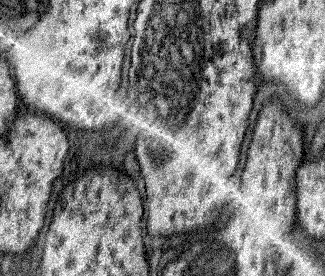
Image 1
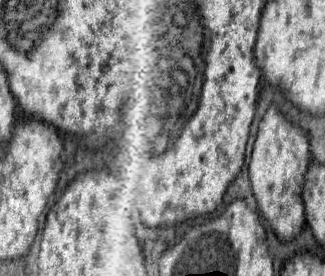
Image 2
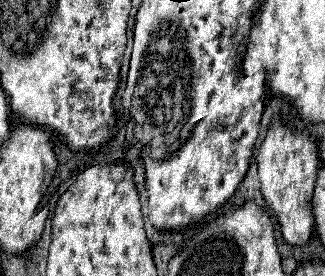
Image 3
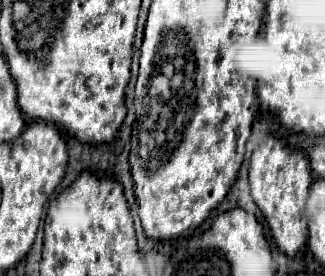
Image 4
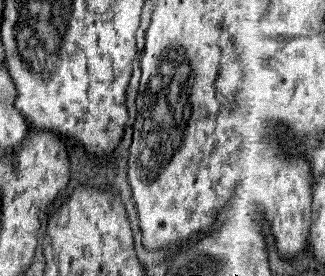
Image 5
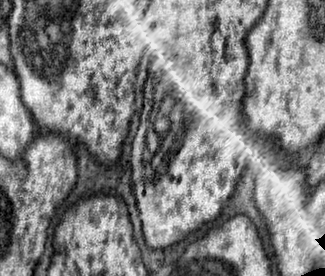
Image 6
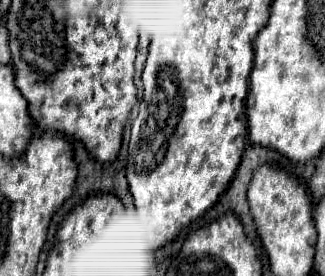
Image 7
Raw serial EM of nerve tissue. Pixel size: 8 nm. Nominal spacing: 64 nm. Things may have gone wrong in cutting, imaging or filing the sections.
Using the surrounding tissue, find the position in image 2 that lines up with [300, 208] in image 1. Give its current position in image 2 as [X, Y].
[306, 205]

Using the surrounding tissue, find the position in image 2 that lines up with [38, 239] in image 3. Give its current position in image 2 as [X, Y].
[28, 252]

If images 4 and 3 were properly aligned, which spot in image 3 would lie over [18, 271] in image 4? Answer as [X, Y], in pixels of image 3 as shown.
[27, 265]

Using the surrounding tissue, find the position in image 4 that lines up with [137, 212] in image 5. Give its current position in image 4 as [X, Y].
[137, 206]

